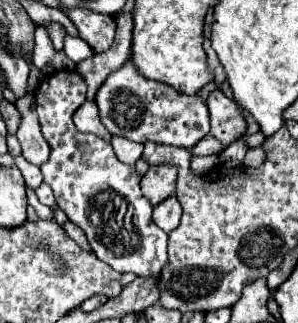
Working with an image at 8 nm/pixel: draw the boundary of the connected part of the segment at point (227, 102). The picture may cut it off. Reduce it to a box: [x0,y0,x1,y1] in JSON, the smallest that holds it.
[207,89,247,147]

